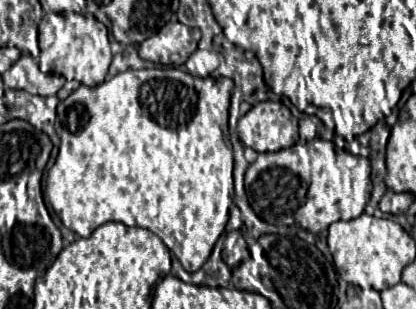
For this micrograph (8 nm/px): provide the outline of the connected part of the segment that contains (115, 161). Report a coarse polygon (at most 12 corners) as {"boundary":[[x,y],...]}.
{"boundary":[[130,69],[58,103],[44,190],[188,273],[228,223],[228,79]]}

